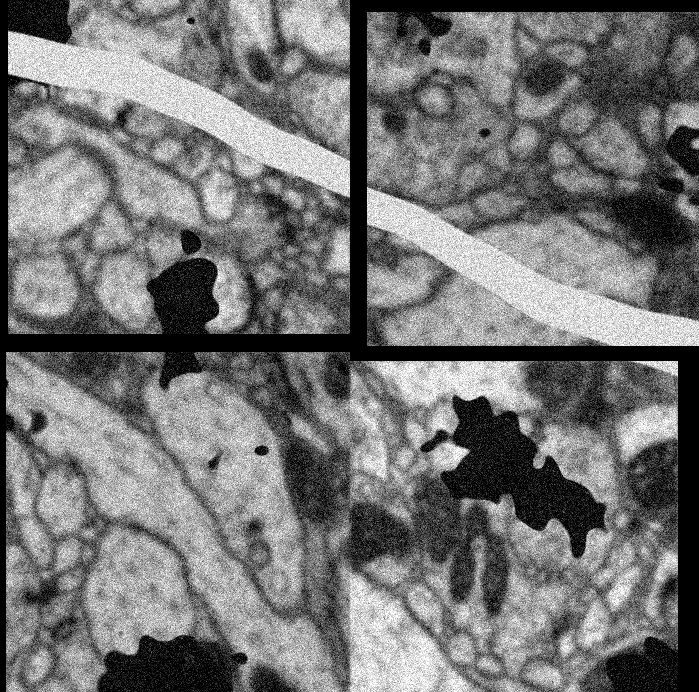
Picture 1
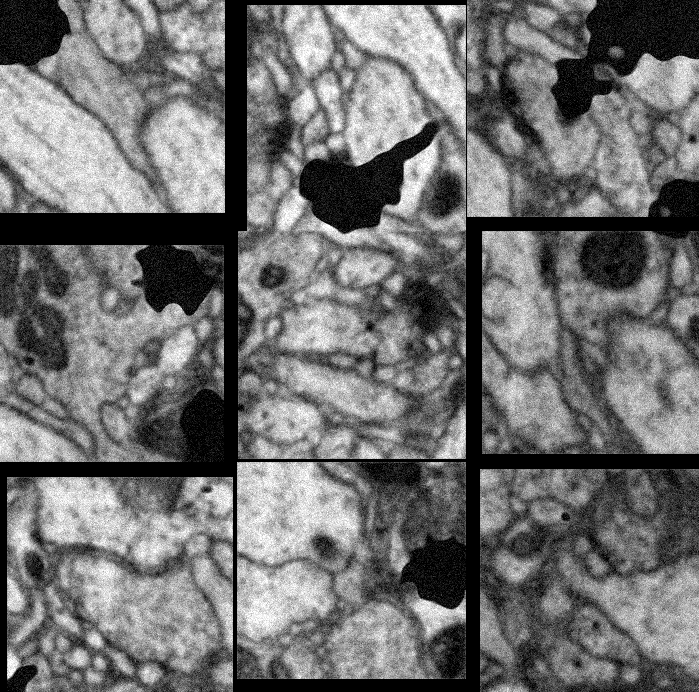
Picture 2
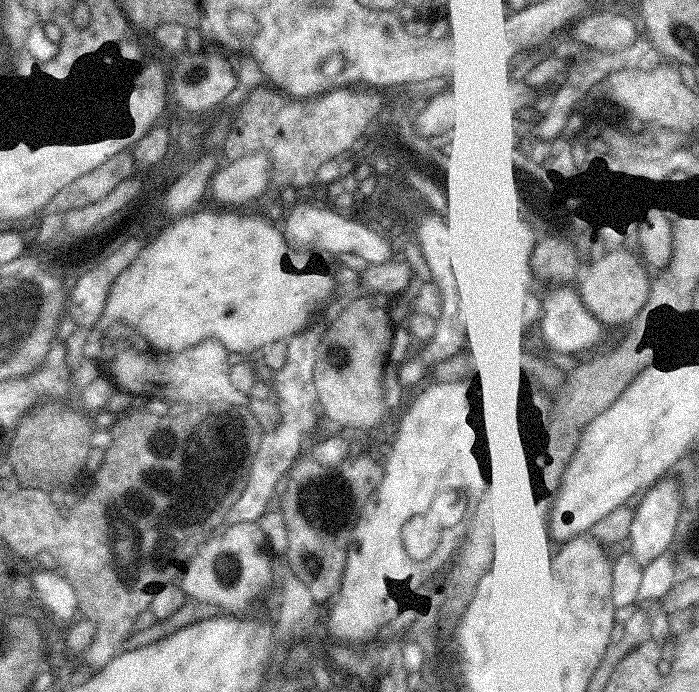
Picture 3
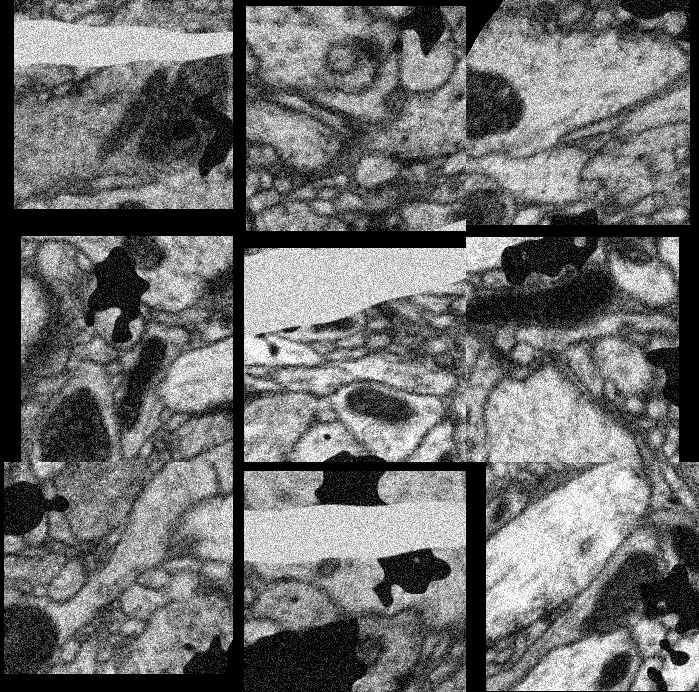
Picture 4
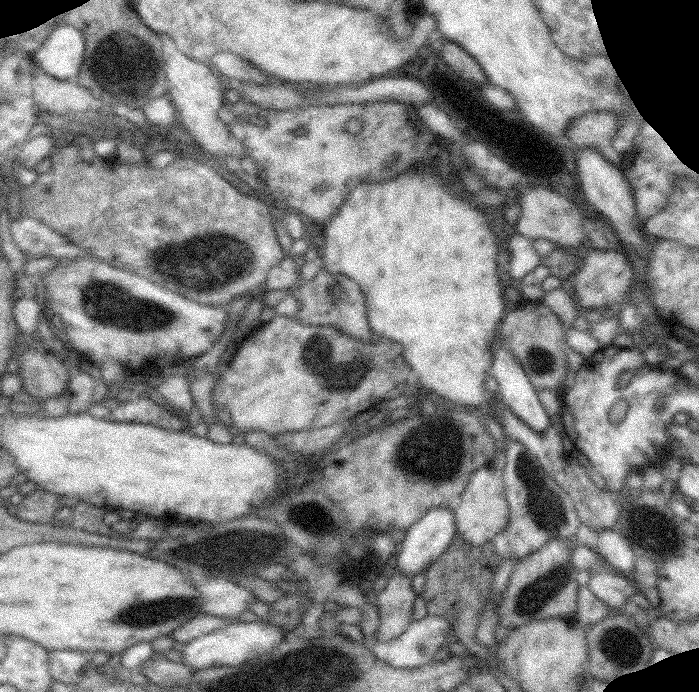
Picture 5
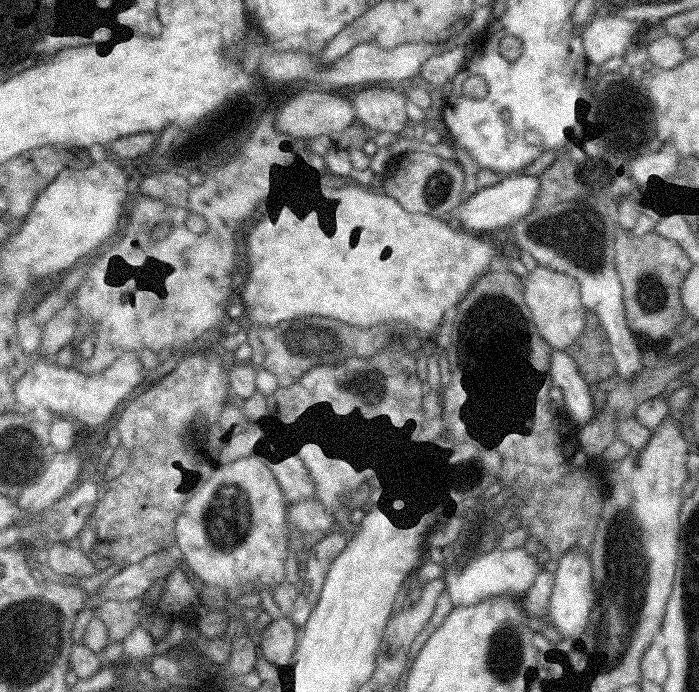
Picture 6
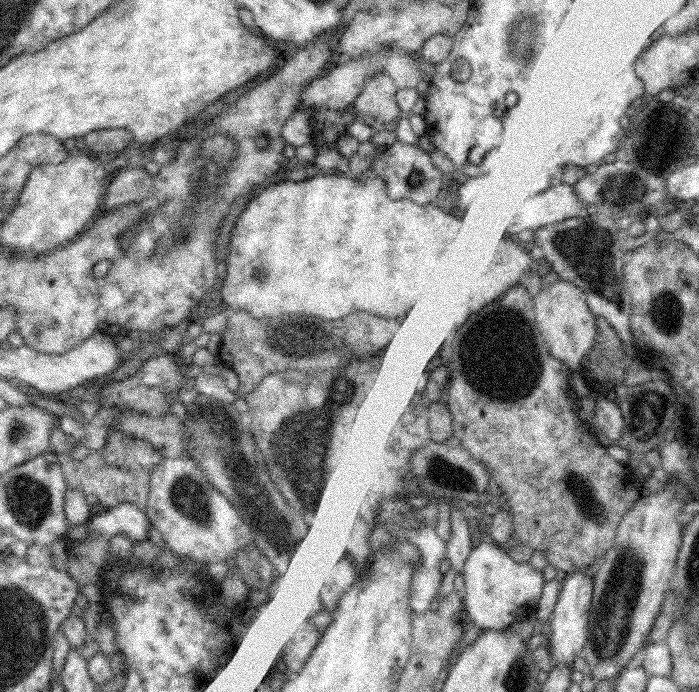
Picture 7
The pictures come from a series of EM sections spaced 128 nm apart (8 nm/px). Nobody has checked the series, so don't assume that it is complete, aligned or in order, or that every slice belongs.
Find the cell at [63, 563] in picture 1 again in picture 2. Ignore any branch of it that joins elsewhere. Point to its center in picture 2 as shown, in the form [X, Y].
[325, 87]

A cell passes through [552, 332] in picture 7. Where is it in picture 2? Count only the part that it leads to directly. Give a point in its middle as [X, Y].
[116, 31]

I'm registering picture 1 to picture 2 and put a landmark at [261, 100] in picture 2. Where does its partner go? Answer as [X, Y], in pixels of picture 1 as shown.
[11, 572]

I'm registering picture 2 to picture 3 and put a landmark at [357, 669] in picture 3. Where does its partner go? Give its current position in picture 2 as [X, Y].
[556, 424]

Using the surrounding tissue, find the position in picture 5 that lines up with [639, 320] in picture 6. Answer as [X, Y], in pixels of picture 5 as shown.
[499, 603]

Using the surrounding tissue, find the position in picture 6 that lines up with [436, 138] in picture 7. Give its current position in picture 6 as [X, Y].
[449, 149]

